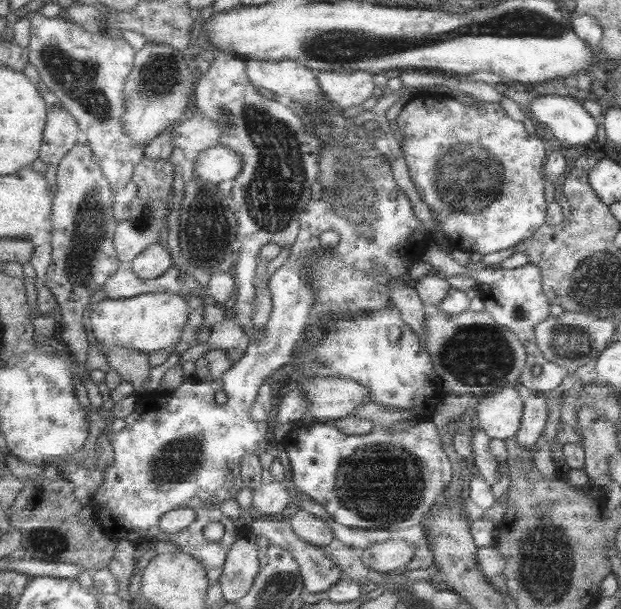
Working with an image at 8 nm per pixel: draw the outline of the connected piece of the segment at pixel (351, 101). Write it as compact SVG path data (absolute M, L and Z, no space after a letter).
M320 71L319 84L325 96L346 109L362 105L374 95L374 74L367 71Z

